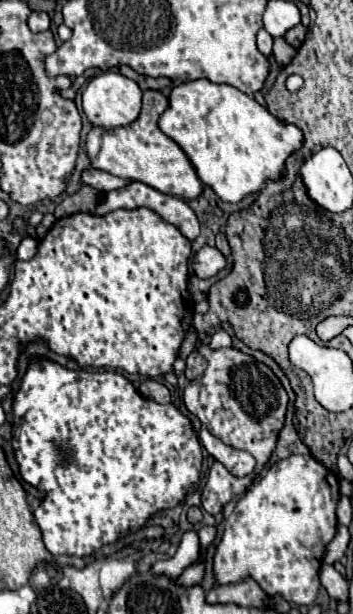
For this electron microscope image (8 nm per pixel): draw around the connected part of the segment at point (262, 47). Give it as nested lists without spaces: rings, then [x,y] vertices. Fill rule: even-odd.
[[[261,29],[261,31],[257,33],[257,49],[259,49],[265,57],[271,57],[271,55],[273,55],[273,37],[271,37],[265,29]]]

